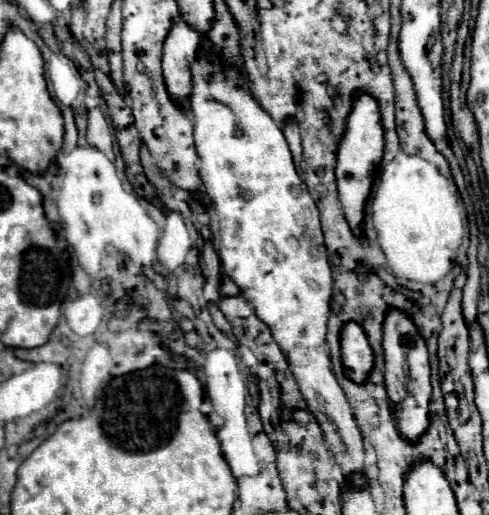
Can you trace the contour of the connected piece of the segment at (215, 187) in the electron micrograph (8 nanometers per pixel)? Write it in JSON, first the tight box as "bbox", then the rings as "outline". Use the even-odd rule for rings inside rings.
{"bbox":[191,59,365,475],"outline":[[[199,59],[193,67],[191,115],[195,127],[195,149],[201,159],[199,175],[205,187],[205,195],[209,197],[211,207],[219,215],[221,223],[217,249],[223,273],[239,285],[241,295],[253,305],[255,315],[271,329],[273,339],[289,361],[289,367],[299,383],[309,411],[315,415],[317,423],[325,433],[325,439],[333,451],[335,463],[339,465],[341,473],[347,475],[351,467],[363,467],[365,471],[363,437],[349,411],[349,403],[343,395],[343,389],[339,387],[333,375],[331,361],[325,353],[321,353],[321,345],[325,343],[327,333],[333,277],[323,245],[319,211],[305,183],[295,171],[289,145],[281,129],[259,107],[253,95],[241,85],[235,71],[231,71],[231,67],[219,69],[207,63],[207,59]]]}

